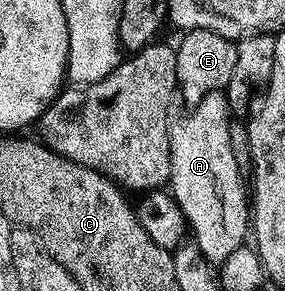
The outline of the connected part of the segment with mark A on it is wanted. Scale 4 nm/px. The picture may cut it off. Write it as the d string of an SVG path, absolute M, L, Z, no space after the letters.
M222 91L206 92L194 101L195 109L170 121L171 125L171 178L169 191L181 206L187 227L195 236L193 243L212 266L223 263L233 250L237 250L249 236L249 192L245 187L244 173L233 158L233 146L229 146L229 122L233 118L227 107L227 97Z

